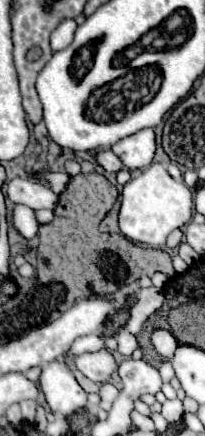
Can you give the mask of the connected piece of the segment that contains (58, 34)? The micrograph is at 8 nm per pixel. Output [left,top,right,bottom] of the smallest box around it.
[51,19,77,53]

